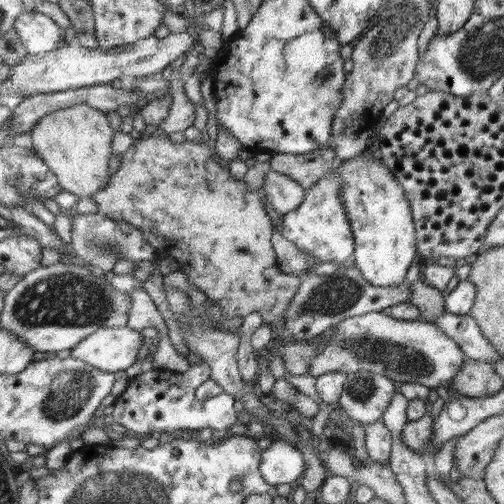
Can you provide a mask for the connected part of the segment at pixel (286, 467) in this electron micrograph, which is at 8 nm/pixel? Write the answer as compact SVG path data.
M275 440L260 451L258 471L267 484L294 484L304 471L302 452L295 446L281 440Z

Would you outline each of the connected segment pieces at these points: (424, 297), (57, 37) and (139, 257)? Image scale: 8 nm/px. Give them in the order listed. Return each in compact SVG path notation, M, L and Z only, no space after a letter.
M422 280L411 282L409 291L411 291L410 303L419 309L421 320L434 324L434 320L446 312L444 309L445 295L441 295L435 288L424 284Z
M23 12L14 30L17 30L28 53L39 54L59 50L65 45L65 32L59 24L39 12Z
M100 211L75 215L71 228L72 250L92 264L99 275L112 271L119 258L130 259L137 264L141 261L155 260L157 256L155 247L143 238L141 230L124 220L115 221Z

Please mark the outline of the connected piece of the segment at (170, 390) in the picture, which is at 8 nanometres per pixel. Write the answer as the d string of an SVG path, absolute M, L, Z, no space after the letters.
M201 361L199 364L188 365L181 372L163 372L153 368L130 380L127 388L113 402L112 418L127 430L139 434L155 436L161 432L191 431L196 434L202 428L226 432L235 424L234 398L223 392L213 398L200 401L194 397L194 390L209 379L208 366Z

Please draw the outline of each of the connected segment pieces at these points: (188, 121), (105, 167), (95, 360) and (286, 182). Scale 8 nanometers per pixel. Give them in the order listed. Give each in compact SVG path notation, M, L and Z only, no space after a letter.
M168 67L163 76L169 82L170 92L172 95L172 105L169 116L159 125L164 132L164 136L187 130L192 126L194 121L194 106L191 100L187 98L182 89L181 76L178 75L179 70L176 67Z
M76 104L67 108L62 108L45 115L33 126L30 134L35 153L39 155L53 174L58 176L58 181L65 191L69 191L77 196L93 196L98 190L104 189L113 174L109 175L109 160L113 158L111 154L111 142L115 138L115 130L111 128L111 122L106 113L88 104Z
M103 327L74 346L70 356L107 372L127 370L143 358L143 337L133 328Z
M273 170L265 173L262 186L267 206L279 215L295 210L304 197L302 186Z

